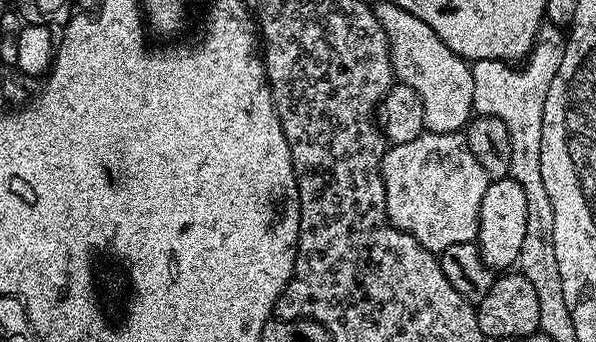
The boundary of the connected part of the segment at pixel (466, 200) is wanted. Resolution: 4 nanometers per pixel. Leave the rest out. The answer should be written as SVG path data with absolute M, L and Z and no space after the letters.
M425 130L423 135L414 137L414 141L391 144L385 150L384 158L380 160L380 176L386 189L388 222L398 230L410 233L410 237L414 237L418 245L433 253L439 253L450 249L450 245L476 242L482 196L485 195L490 180L486 169L478 165L478 157L470 153L470 145L463 134Z

